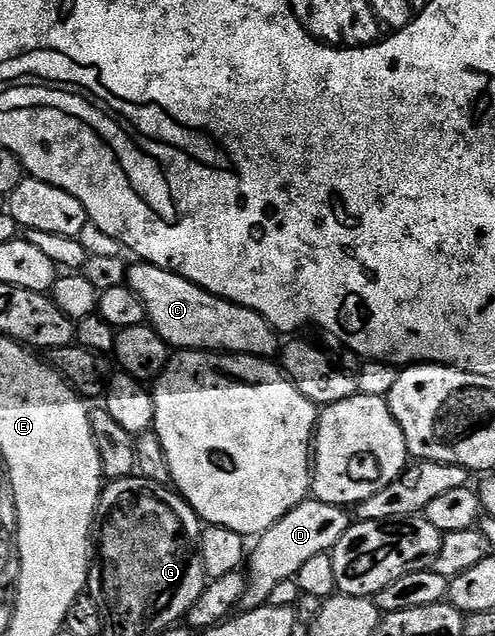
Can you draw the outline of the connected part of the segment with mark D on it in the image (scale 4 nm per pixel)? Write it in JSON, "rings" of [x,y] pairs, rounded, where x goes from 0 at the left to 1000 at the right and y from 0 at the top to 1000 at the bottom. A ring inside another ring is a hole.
{"rings":[[[632,783],[608,786],[566,821],[558,821],[541,835],[519,844],[521,855],[503,863],[501,892],[495,895],[497,926],[489,936],[487,954],[491,958],[523,956],[529,950],[545,948],[549,926],[566,915],[596,910],[614,890],[638,871],[673,868],[679,852],[695,846],[711,822],[697,797],[687,792],[646,789]],[[505,887],[505,895],[503,893]]]}

